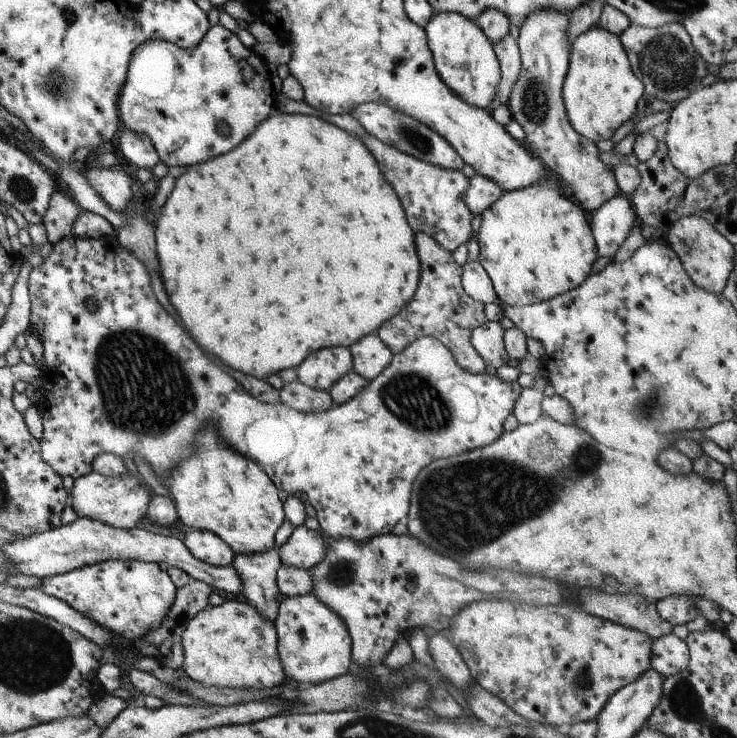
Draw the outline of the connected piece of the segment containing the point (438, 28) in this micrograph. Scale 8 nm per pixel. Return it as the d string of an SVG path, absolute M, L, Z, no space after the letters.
M434 14L423 28L428 50L439 80L465 104L487 108L499 84L499 66L492 45L476 24L461 14Z

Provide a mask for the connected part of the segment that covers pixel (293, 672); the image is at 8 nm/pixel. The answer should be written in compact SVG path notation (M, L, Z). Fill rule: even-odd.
M313 594L281 600L273 625L277 656L285 672L284 678L289 678L298 685L319 685L325 680L345 675L351 669L351 638L347 634L345 622L339 618L339 614L329 610L329 606L321 604L321 600Z

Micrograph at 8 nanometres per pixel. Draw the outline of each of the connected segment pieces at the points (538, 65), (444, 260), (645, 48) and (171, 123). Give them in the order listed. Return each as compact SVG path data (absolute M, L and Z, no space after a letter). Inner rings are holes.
M539 10L537 14L531 14L529 18L525 18L525 22L521 22L516 41L521 70L519 70L519 76L517 76L511 92L509 92L509 100L507 100L506 105L509 113L511 113L511 120L515 121L525 134L521 143L527 149L529 148L531 154L535 154L546 169L558 178L567 194L581 208L581 211L593 212L619 193L611 167L605 166L598 158L599 152L596 144L577 134L571 128L565 114L561 88L567 73L569 44L571 42L571 40L567 40L565 30L567 30L567 14L559 14L557 10L553 10L553 12L551 10L545 10L545 12Z
M415 232L415 254L419 262L419 281L413 297L405 307L390 320L383 322L375 332L376 336L395 355L406 348L413 340L431 336L439 340L449 350L455 364L468 374L484 372L484 361L470 344L473 328L486 322L483 304L472 300L460 286L461 268L453 262L451 253L443 250L429 234Z
M670 23L656 28L630 24L618 38L627 56L631 72L643 84L642 104L644 105L655 98L672 107L701 88L701 80L708 74L704 61L693 50L690 38L681 24Z
M219 24L211 25L205 32L201 41L197 46L191 49L185 49L177 47L168 41L163 41L161 38L149 40L138 45L131 54L127 71L125 74L125 82L119 90L119 96L117 100L117 110L120 126L125 126L129 132L137 132L137 134L145 134L146 138L149 138L149 142L153 144L153 149L159 158L159 161L163 165L170 166L182 166L187 167L189 165L197 165L201 162L206 162L215 156L220 156L230 152L233 148L236 148L245 138L248 138L253 130L256 130L261 122L272 115L273 106L275 104L275 94L272 88L271 75L268 73L267 64L261 56L257 56L252 49L245 48L241 42L237 39L233 33L225 30ZM217 122L225 122L229 125L229 134L227 136L221 136L217 134L216 124Z

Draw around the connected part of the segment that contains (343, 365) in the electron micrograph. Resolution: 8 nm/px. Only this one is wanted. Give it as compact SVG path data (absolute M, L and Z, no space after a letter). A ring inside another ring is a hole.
M331 347L309 354L296 368L298 382L319 391L330 387L352 369L348 348Z

